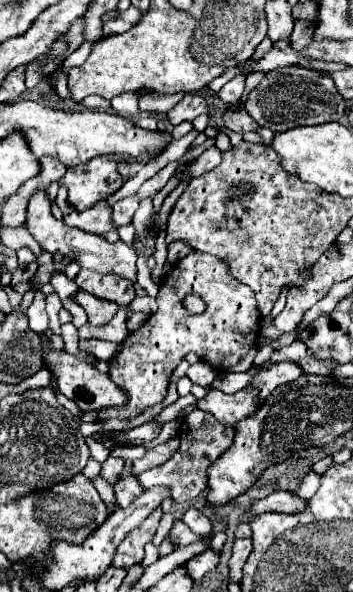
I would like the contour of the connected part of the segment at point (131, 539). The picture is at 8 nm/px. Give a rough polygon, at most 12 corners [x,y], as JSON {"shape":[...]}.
{"shape":[[162,510],[154,512],[122,540],[116,568],[128,570],[142,562],[152,542]]}

